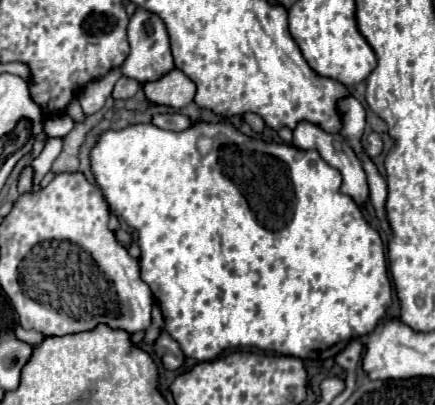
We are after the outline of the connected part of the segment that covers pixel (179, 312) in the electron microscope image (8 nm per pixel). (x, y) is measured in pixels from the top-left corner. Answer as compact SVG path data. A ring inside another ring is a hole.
M199 122L183 132L161 130L153 124L137 124L119 132L107 130L91 152L91 168L111 210L119 214L129 226L133 226L139 234L141 278L149 284L155 300L161 306L165 330L171 334L173 340L179 342L183 354L197 362L213 360L221 356L221 352L233 348L251 348L251 346L295 356L301 360L333 358L343 350L343 346L349 340L369 334L377 326L377 320L381 320L387 314L387 308L391 304L391 284L387 278L383 240L379 232L367 224L353 198L341 192L341 182L343 182L341 174L333 166L329 166L315 150L301 150L289 144L273 144L273 142L269 144L253 140L225 122L223 124ZM201 138L211 140L211 150L207 154L201 154L197 146Z

